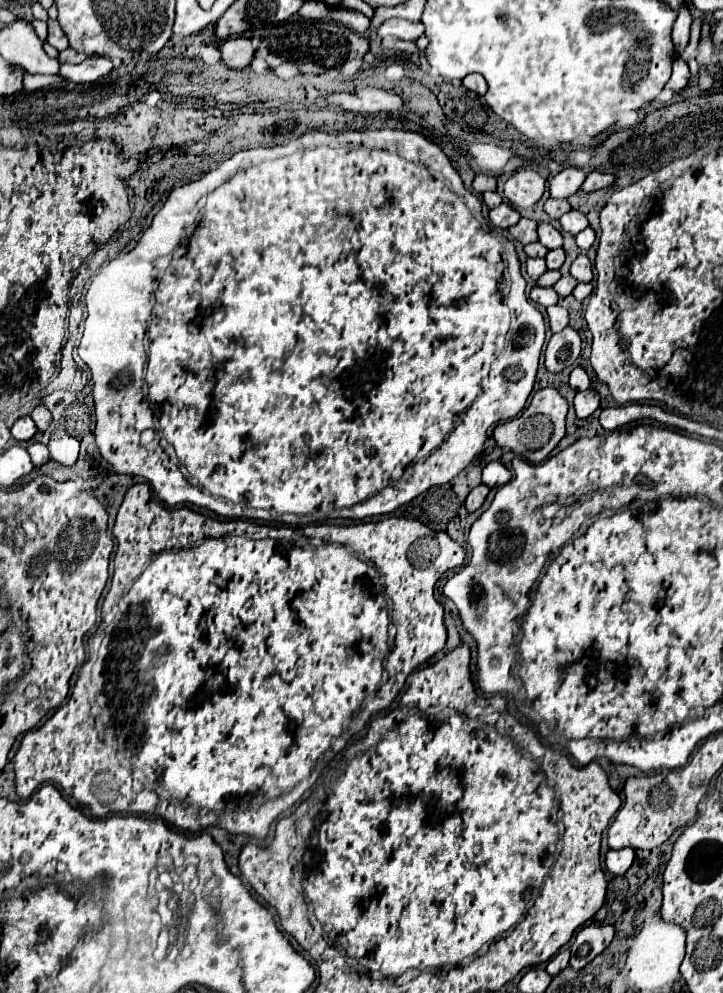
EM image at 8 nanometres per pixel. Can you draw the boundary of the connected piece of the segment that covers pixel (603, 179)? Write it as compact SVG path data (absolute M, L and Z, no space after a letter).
M593 171L593 173L589 173L587 179L583 181L581 189L583 189L585 193L591 193L591 191L597 191L597 189L605 189L605 187L609 187L613 181L615 181L613 175L605 175L605 173Z

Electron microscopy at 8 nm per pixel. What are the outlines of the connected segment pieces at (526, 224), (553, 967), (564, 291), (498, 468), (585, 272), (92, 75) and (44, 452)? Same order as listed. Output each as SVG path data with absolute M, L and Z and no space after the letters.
M521 219L517 225L509 229L509 233L515 241L521 241L523 245L533 243L537 241L537 223L533 219Z
M563 947L549 963L547 963L547 973L549 975L557 975L559 971L563 971L569 965L569 949Z
M567 275L567 277L561 277L561 279L553 285L553 289L557 291L559 297L567 297L567 295L571 295L571 291L575 289L575 285L577 285L577 281L575 281L571 275Z
M491 461L485 469L483 469L483 483L493 489L493 487L501 487L511 479L511 471L501 463L501 461Z
M579 255L573 263L571 263L571 275L577 279L577 281L591 281L591 261L587 259L587 255Z
M87 57L83 63L61 63L59 77L69 83L95 83L111 73L113 65L107 57Z
M41 443L29 445L27 453L29 453L29 457L31 457L31 461L33 461L35 467L41 467L41 465L45 465L49 461L49 449L45 445L41 445Z

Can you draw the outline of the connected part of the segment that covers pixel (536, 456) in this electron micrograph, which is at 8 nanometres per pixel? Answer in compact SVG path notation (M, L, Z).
M547 387L533 395L529 407L521 413L521 417L515 417L507 423L499 423L493 429L493 439L497 447L509 449L517 455L521 455L529 463L541 463L563 439L565 435L565 415L567 415L567 401L559 395L557 389Z

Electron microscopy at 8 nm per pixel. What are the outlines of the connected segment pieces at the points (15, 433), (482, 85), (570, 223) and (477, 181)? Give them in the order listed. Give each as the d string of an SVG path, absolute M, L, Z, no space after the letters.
M29 415L19 417L11 427L11 437L17 441L29 441L37 433L37 427Z
M471 73L463 79L463 85L469 89L469 91L475 91L479 95L485 95L487 91L487 81L483 79L483 75L477 75L477 73Z
M569 211L569 213L565 213L559 221L561 221L563 231L567 231L567 233L571 233L571 235L577 235L577 233L583 231L585 227L589 227L587 217L585 217L583 213L579 213L579 211Z
M479 173L479 175L473 179L473 189L475 189L477 193L495 191L495 189L497 189L497 179L491 177L491 175L483 175L483 173Z

